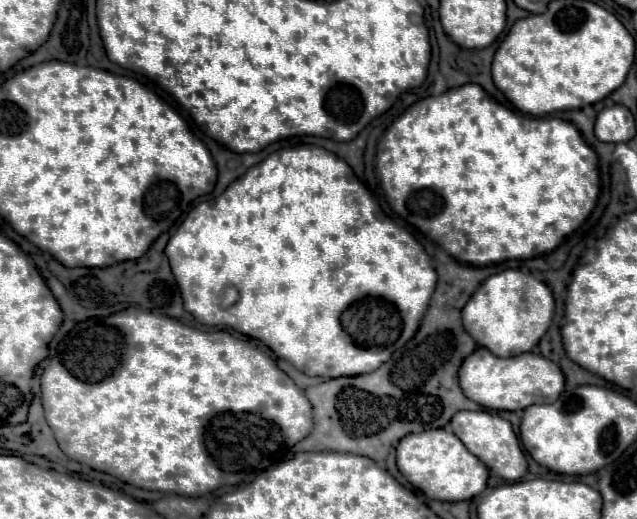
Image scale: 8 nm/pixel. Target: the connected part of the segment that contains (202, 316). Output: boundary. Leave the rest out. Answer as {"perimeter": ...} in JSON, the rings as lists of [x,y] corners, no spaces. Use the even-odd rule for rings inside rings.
{"perimeter":[[[298,145],[281,149],[271,154],[267,160],[263,160],[261,164],[249,168],[245,176],[231,182],[227,190],[213,202],[199,202],[181,222],[177,232],[169,238],[165,246],[165,256],[169,258],[171,272],[181,290],[183,306],[189,314],[195,316],[197,322],[209,327],[229,326],[239,334],[263,342],[279,358],[287,360],[307,376],[323,376],[323,378],[359,376],[359,374],[373,372],[383,362],[387,362],[391,354],[407,340],[411,340],[411,336],[417,332],[419,322],[429,306],[431,294],[437,284],[437,272],[433,270],[431,258],[427,256],[425,248],[407,229],[397,226],[394,220],[383,214],[383,210],[373,200],[369,190],[355,178],[347,162],[343,162],[333,152],[327,152],[325,148],[315,145]]]}

